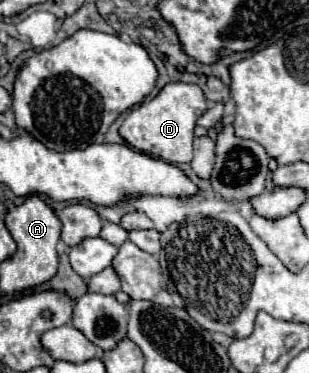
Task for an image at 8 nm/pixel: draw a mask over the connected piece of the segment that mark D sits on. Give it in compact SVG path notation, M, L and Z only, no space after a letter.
M170 82L166 84L158 96L142 102L132 108L120 126L120 136L140 152L146 152L154 158L162 158L170 164L190 162L192 160L192 140L196 120L208 110L208 102L204 92L196 84Z

